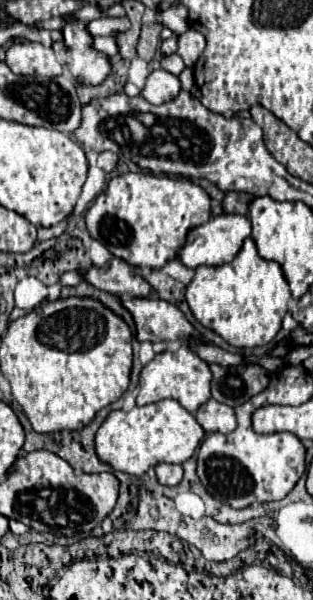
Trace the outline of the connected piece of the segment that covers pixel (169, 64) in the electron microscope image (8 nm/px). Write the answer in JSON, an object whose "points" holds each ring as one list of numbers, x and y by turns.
{"points":[[174,53,174,55,170,55,170,57,164,57,164,59,162,59,162,67,164,67,166,71,174,73,174,75,180,75,180,73,186,69,184,61,182,61,176,53]]}

